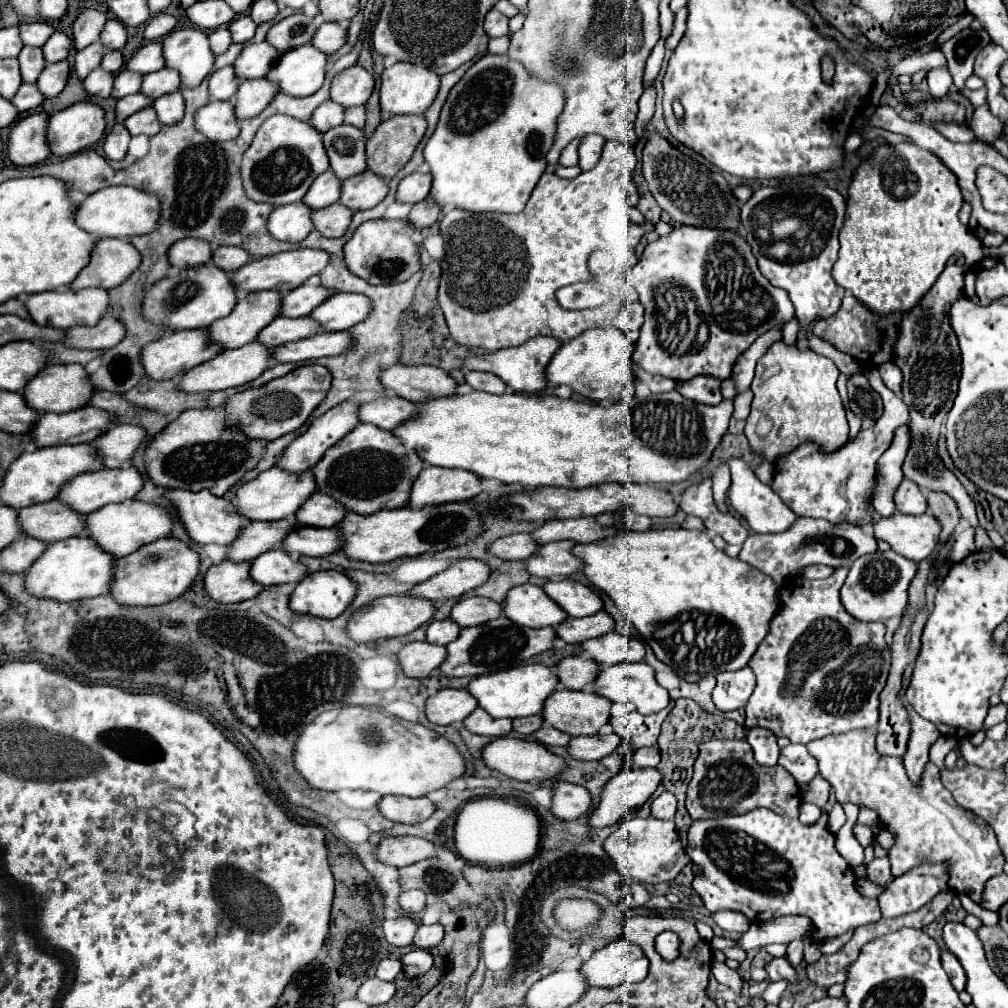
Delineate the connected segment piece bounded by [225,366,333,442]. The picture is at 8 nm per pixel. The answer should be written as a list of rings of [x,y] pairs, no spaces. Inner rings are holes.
[[[299,366],[287,376],[275,378],[261,388],[235,394],[225,404],[225,410],[229,414],[229,422],[239,426],[247,436],[271,442],[287,432],[295,432],[297,428],[301,428],[329,392],[331,382],[331,374],[323,366]]]

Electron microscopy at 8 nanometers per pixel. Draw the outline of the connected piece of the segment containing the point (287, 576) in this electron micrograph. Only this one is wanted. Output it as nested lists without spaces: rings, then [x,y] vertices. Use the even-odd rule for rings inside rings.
[[[281,548],[265,552],[253,560],[251,576],[255,582],[263,586],[285,584],[285,582],[301,582],[309,574],[307,566],[299,560],[293,560]]]

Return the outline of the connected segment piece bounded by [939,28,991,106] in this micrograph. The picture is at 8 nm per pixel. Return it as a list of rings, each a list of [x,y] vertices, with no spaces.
[[[961,30],[959,34],[955,34],[951,40],[941,42],[939,50],[947,56],[947,65],[949,72],[953,78],[954,85],[959,89],[960,93],[969,98],[974,106],[980,106],[985,103],[985,95],[980,91],[966,91],[965,81],[973,74],[973,60],[977,56],[977,52],[989,44],[991,40],[983,40],[981,44],[975,44],[975,36],[979,38],[989,38],[989,34],[985,30]]]

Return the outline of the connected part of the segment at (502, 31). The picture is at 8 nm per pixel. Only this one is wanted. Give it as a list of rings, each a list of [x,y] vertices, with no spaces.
[[[491,8],[489,12],[487,12],[487,16],[485,16],[485,32],[487,32],[487,36],[505,36],[505,34],[509,34],[509,28],[507,28],[507,24],[509,24],[509,18],[507,16],[503,16],[501,12],[497,12],[495,8]]]

